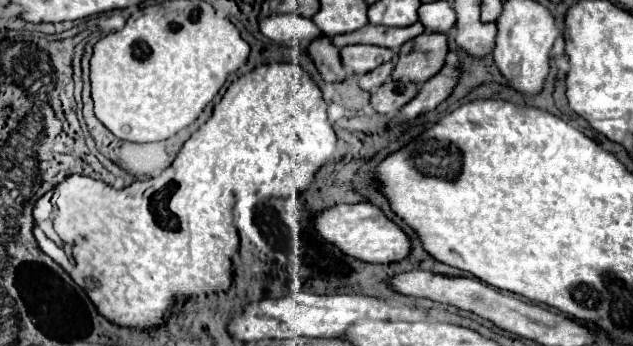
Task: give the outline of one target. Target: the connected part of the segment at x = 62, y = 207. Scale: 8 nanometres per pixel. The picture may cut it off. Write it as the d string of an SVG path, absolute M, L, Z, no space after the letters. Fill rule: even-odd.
M282 61L282 63L260 65L230 83L230 87L226 89L222 99L216 103L208 121L198 131L192 133L192 137L184 143L184 147L180 149L174 163L168 169L164 169L158 177L152 177L148 181L134 181L128 187L114 189L108 183L86 177L86 175L68 175L64 181L60 181L54 187L54 191L48 191L40 199L36 199L32 205L32 219L34 219L34 237L38 241L38 247L42 247L42 251L46 255L50 255L58 265L62 265L62 269L86 291L90 301L96 305L96 309L106 319L110 319L112 323L118 323L124 327L136 327L136 329L158 327L170 315L174 297L204 295L204 293L222 291L222 289L230 287L230 279L232 279L232 271L234 271L232 255L238 251L238 231L234 227L234 199L242 189L248 187L250 191L258 191L258 195L262 195L262 197L290 197L294 193L306 191L306 187L310 187L314 183L316 171L328 161L330 151L336 149L336 131L328 121L326 109L328 109L328 105L322 97L320 87L312 81L310 73L304 71L298 63Z

